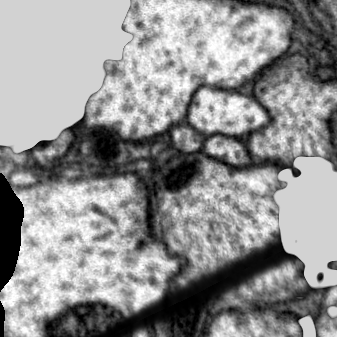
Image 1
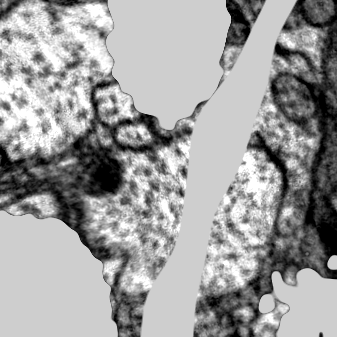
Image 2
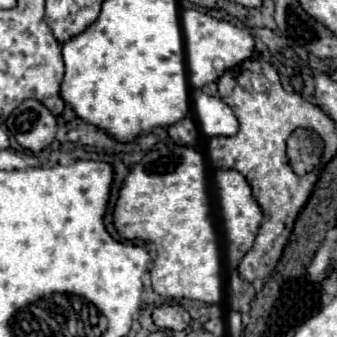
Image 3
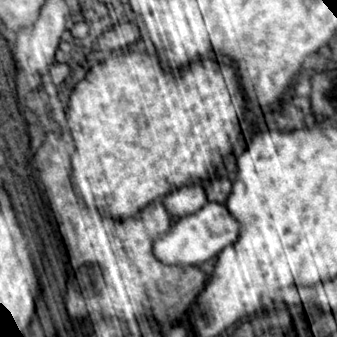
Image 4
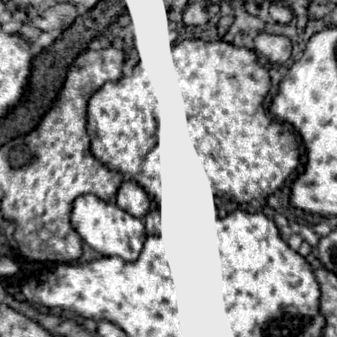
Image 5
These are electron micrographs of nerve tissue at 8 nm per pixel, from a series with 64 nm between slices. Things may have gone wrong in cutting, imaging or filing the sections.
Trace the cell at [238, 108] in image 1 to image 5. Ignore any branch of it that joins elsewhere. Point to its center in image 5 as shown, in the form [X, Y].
[104, 227]

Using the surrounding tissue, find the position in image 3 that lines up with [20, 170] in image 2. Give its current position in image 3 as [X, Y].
[92, 129]

